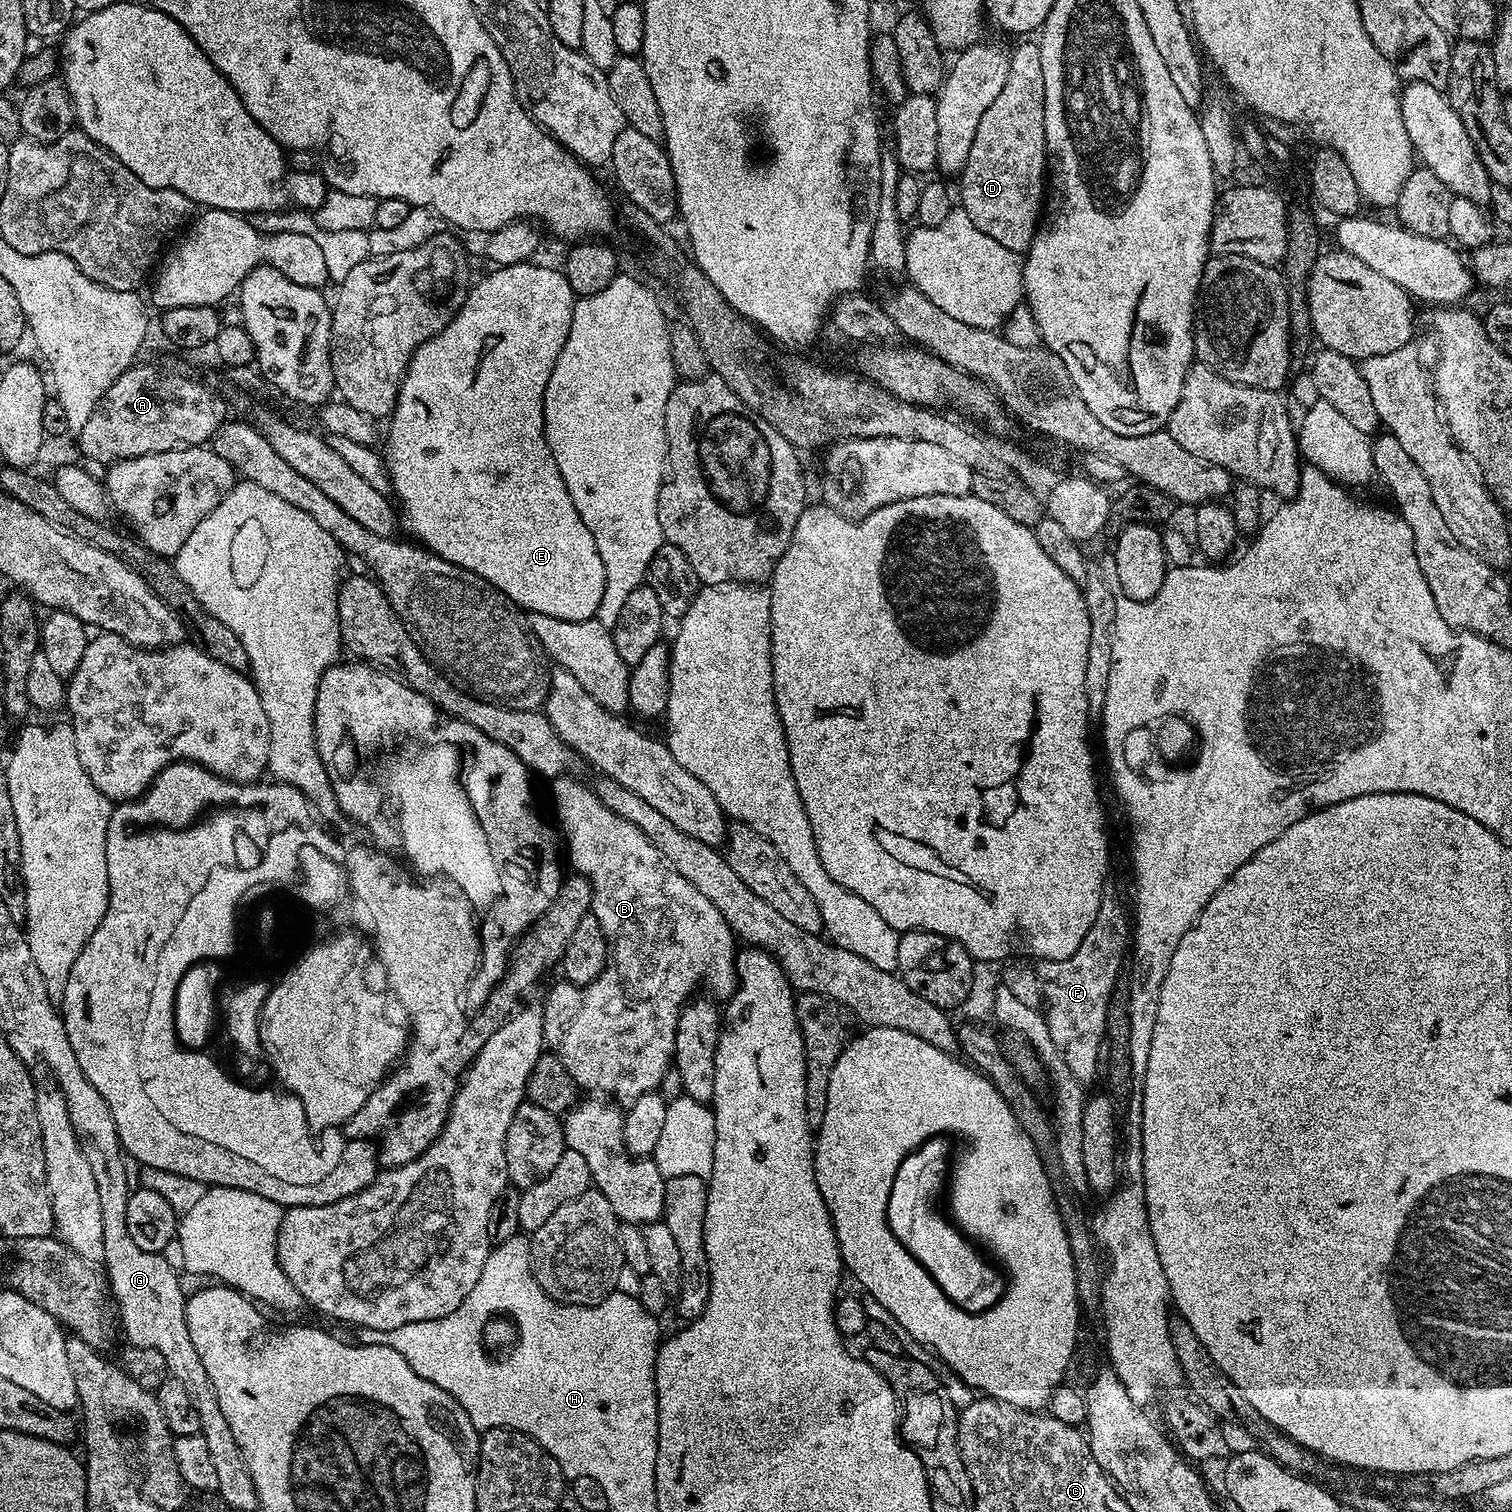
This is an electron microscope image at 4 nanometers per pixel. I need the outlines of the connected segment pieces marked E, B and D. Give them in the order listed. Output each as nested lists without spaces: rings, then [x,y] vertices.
[[[534,263],[493,267],[489,276],[482,277],[477,284],[475,281],[469,287],[468,296],[464,305],[456,311],[456,317],[441,332],[434,334],[434,338],[422,342],[422,346],[416,348],[412,361],[404,371],[404,381],[398,390],[396,408],[387,421],[388,445],[382,448],[382,455],[388,469],[390,488],[393,493],[396,491],[395,499],[398,504],[400,499],[403,527],[405,524],[423,547],[454,566],[470,570],[473,577],[483,580],[485,584],[491,584],[495,591],[503,592],[517,609],[525,613],[550,614],[550,618],[578,622],[591,620],[599,613],[596,612],[599,608],[601,611],[606,600],[606,570],[602,566],[602,558],[598,558],[594,538],[590,530],[586,530],[586,522],[582,522],[574,506],[574,498],[570,498],[570,490],[566,490],[566,482],[562,482],[562,474],[558,474],[554,454],[550,454],[550,446],[544,433],[546,382],[550,382],[554,362],[558,362],[558,354],[562,354],[562,346],[566,346],[566,334],[570,334],[570,322],[576,300],[563,271],[554,269],[547,263]]]
[[[565,774],[551,781],[555,823],[558,828],[560,823],[562,840],[568,843],[566,860],[572,863],[571,871],[584,876],[592,887],[590,912],[598,918],[606,934],[608,965],[604,975],[589,984],[581,986],[561,979],[560,984],[553,986],[542,1004],[544,1043],[547,1051],[566,1066],[577,1089],[584,1091],[585,1088],[588,1091],[585,1093],[599,1094],[616,1102],[631,1102],[642,1094],[657,1091],[668,1068],[673,1067],[678,1018],[695,993],[692,991],[700,983],[713,992],[713,997],[727,998],[736,991],[738,937],[726,918],[722,918],[718,906],[714,906],[702,890],[686,882],[678,870],[671,868],[634,822],[618,818],[589,785],[587,788],[574,777]]]
[[[1039,43],[1020,44],[1010,52],[1010,74],[1006,74],[1006,82],[994,102],[982,114],[982,122],[978,122],[978,131],[974,134],[974,142],[970,146],[970,158],[966,158],[966,166],[959,173],[959,203],[970,214],[970,222],[982,230],[998,246],[1006,246],[1006,250],[1027,253],[1032,239],[1042,220],[1042,209],[1046,204],[1046,86],[1042,78],[1042,54]]]

